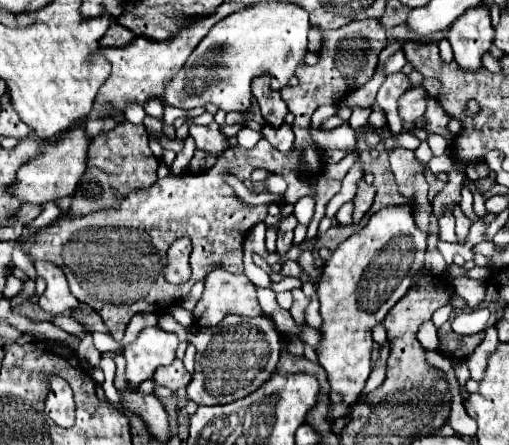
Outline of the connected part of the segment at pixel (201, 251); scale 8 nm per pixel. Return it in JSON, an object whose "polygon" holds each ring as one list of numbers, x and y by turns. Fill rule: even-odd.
{"polygon":[[325,31,323,37,325,37,325,41,323,41,323,53,321,53,319,61,317,61,315,65,303,65,303,67,299,67,299,69,319,69,319,71,303,71,305,75,299,77,299,79,307,79,307,81,311,83,309,89,303,91,301,87,299,87,299,89,293,87,293,89,283,89,283,91,281,91,281,95,287,97,287,107,289,107,289,111,295,115,295,151,293,151,293,153,283,155,283,153,279,153,277,149,273,149,273,147,269,145,269,141,259,141,253,149,243,149,243,147,237,145,237,147,231,147,229,151,225,151,225,155,221,155,209,171,203,171,203,173,199,173,199,175,183,173,183,175,177,175,177,177,157,179,149,189,145,189,145,191,133,191,131,195,127,195,127,199,123,199,123,203,119,203,117,209,115,209,115,207,109,207,107,211,95,211,93,215,67,215,67,213,63,213,63,215,59,215,51,225,43,227,43,229,35,235,35,243,31,245,31,251,29,251,31,259,33,259,33,261,51,261,51,263,55,263,57,267,61,267,63,273,65,273,65,277,67,277,67,281,69,281,69,289,71,289,71,293,73,293,81,303,89,305,91,309,95,309,95,311,103,317,103,321,105,321,105,325,107,325,107,329,109,329,109,333,111,333,111,337,113,337,115,341,121,341,121,339,123,339,125,327,127,327,127,323,129,323,129,319,131,319,133,315,137,315,137,313,157,313,157,315,159,315,159,313,165,311,165,307,169,307,169,305,173,305,175,301,179,301,181,297,189,295,191,287,193,287,197,281,203,279,203,275,205,275,205,267,207,267,207,265,211,265,211,263,223,263,225,269,231,271,231,273,241,273,241,271,243,271,243,237,245,237,247,231,253,229,257,223,265,221,265,217,267,217,267,205,239,205,237,195,235,195,233,189,225,183,225,177,227,177,227,175,235,175,235,177,251,177,253,169,263,167,263,169,267,169,267,171,275,171,277,175,281,175,281,177,287,181,287,185,289,185,285,197,283,197,281,201,277,201,277,203,295,203,295,201,299,201,299,199,305,197,305,195,313,195,311,189,309,189,309,181,311,181,311,179,307,177,307,173,317,173,317,171,321,169,321,153,317,151,317,145,315,145,315,141,313,141,311,135,309,135,309,119,311,119,311,113,313,113,313,109,317,109,319,105,325,105,325,103,339,103,339,101,341,101,341,99,343,99,351,89,353,89,353,85,355,85,355,83,353,83,353,77,357,77,357,73,365,67,365,61,367,61,363,53,355,53,355,51,343,51,343,49,339,49,339,47,337,47,337,35,335,35,335,31],[179,237,189,237,189,239,193,241,193,257,191,257,193,275,191,275,191,281,189,281,189,283,183,283,183,285,171,285,171,283,165,281,165,277,163,277,165,267,161,267,161,265,165,265,165,253,167,253,169,245,171,245,175,239,179,239]]}

